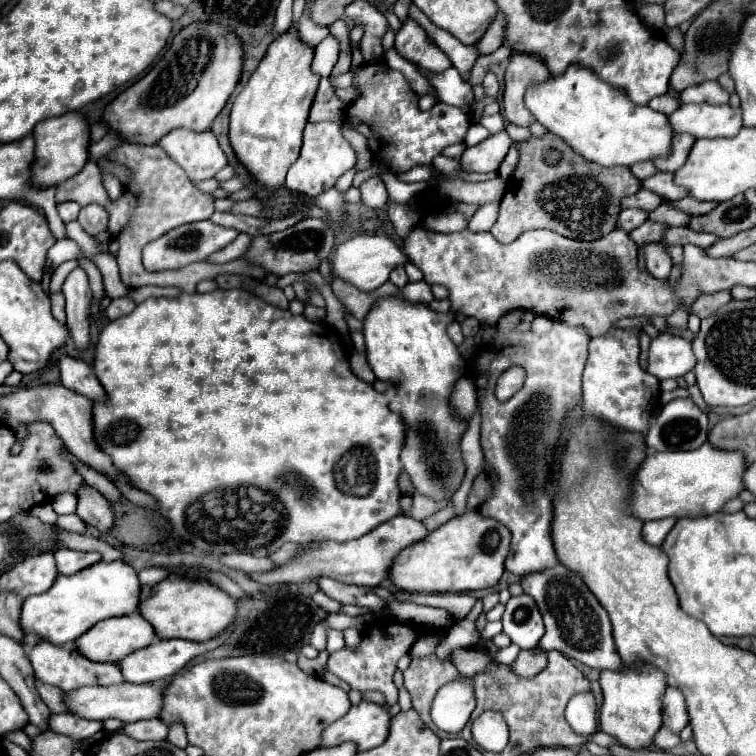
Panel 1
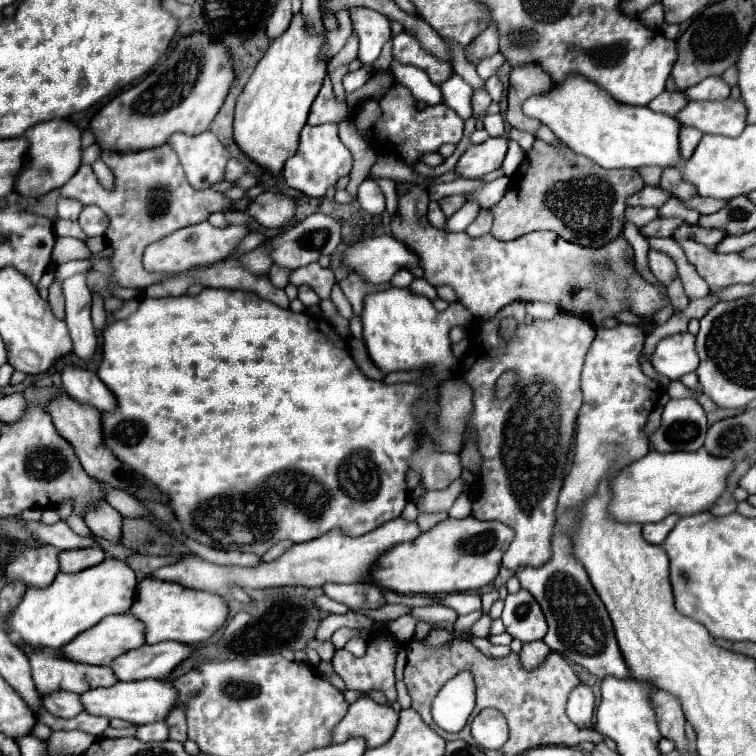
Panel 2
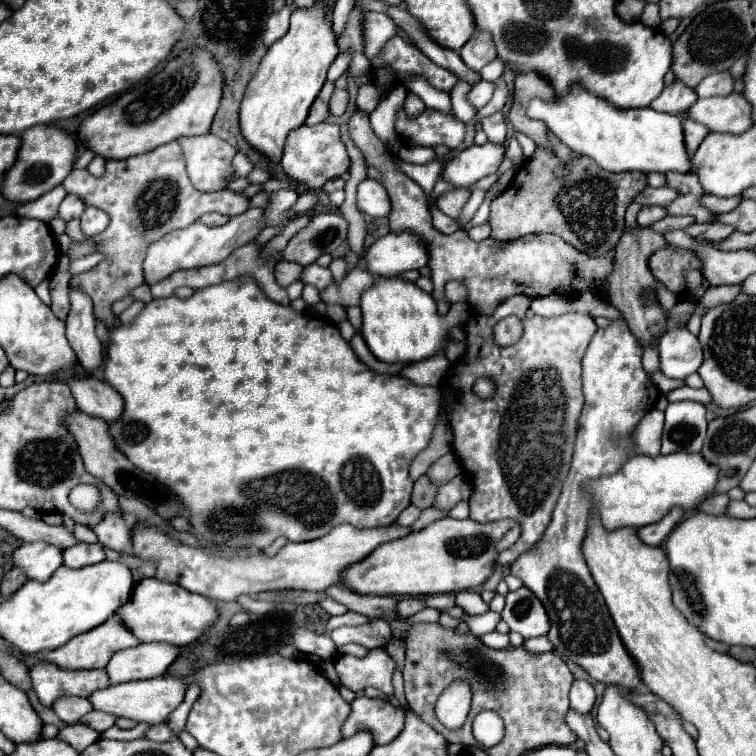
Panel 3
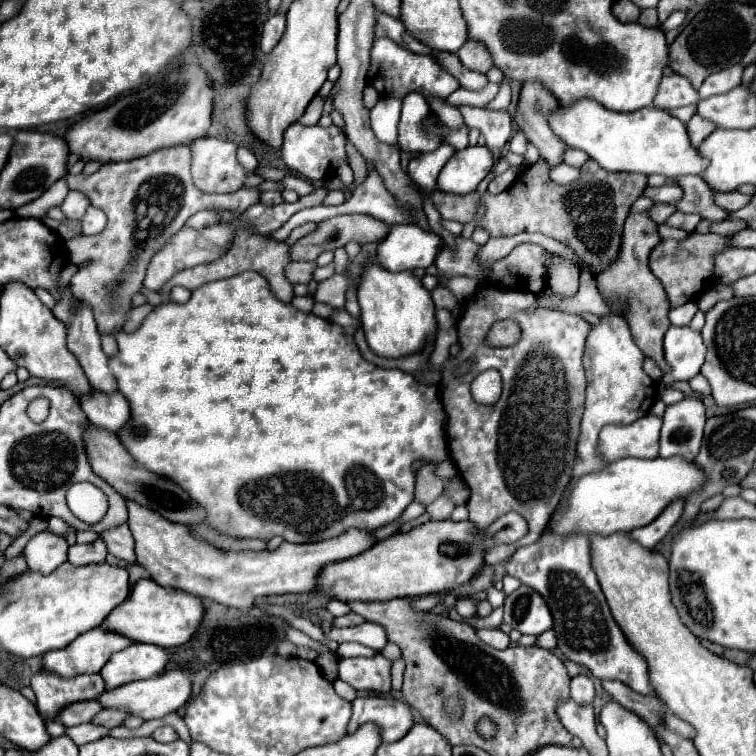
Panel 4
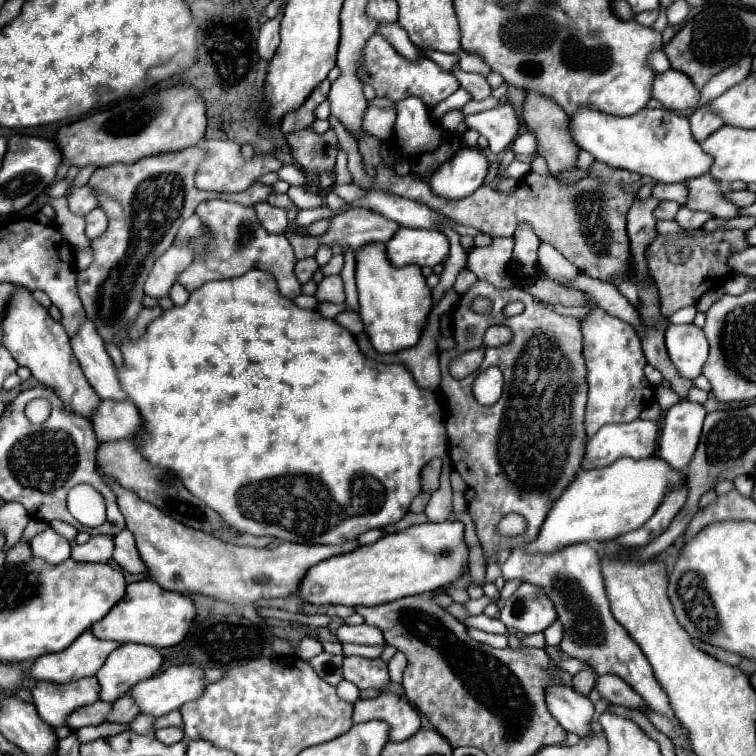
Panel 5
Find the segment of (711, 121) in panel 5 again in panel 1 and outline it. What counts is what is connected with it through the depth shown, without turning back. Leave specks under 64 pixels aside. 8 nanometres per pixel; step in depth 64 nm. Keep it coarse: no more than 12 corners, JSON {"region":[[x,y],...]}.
{"region":[[676,134],[672,140],[672,156],[654,160],[660,170],[678,170],[688,158],[696,138]]}

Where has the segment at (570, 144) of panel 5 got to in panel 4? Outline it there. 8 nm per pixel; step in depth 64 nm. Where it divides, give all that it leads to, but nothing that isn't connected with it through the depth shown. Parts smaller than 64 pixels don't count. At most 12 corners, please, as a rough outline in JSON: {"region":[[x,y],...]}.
{"region":[[524,82],[514,122],[550,168],[562,164],[568,144],[548,116],[556,98]]}

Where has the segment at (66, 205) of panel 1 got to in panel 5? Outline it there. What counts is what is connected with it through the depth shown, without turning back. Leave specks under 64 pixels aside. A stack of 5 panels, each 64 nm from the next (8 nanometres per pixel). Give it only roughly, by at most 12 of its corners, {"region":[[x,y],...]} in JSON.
{"region":[[90,186],[76,188],[68,196],[68,208],[86,216],[98,208],[98,196]]}

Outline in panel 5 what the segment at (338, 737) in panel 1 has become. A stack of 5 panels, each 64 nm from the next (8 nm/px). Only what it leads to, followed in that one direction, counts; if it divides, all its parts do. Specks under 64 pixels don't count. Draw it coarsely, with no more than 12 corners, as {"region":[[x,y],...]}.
{"region":[[392,692],[354,704],[354,722],[384,720],[390,740],[422,724],[410,702]]}

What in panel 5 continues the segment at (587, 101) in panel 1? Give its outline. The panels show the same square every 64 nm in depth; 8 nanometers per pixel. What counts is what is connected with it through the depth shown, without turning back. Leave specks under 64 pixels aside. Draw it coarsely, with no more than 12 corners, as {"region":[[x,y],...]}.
{"region":[[672,110],[570,116],[574,142],[612,168],[686,182],[712,168]]}

